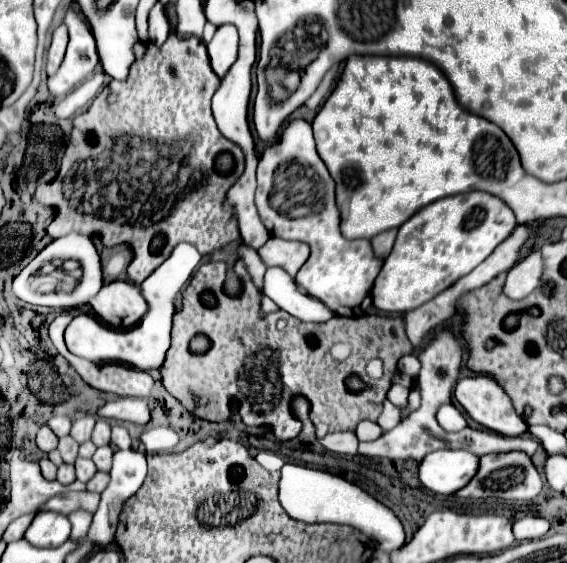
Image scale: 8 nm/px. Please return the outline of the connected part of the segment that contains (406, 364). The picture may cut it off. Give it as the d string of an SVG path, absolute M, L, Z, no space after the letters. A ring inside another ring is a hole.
M407 354L407 356L403 356L403 358L399 360L399 370L401 370L403 374L417 376L419 370L421 370L421 362L419 362L419 358L417 358L415 354Z

